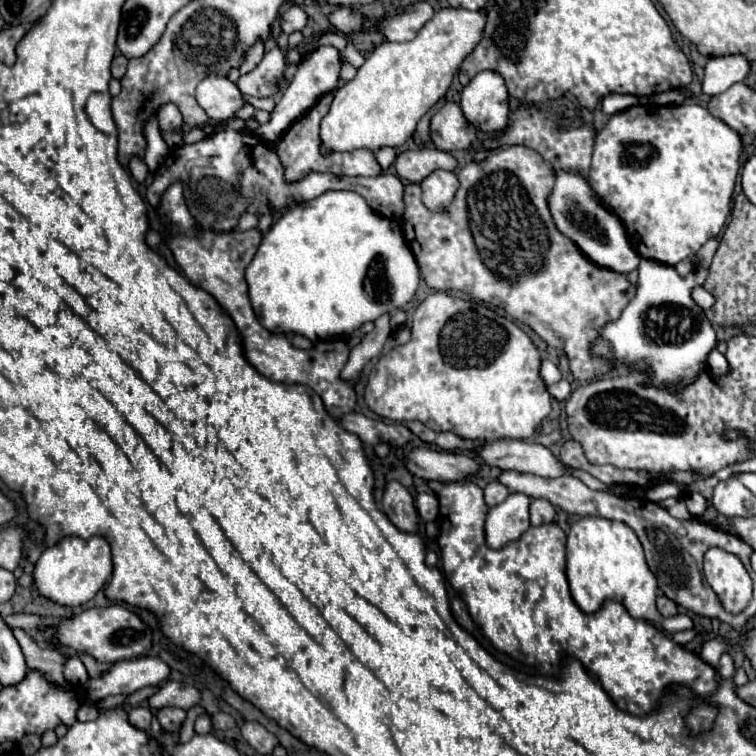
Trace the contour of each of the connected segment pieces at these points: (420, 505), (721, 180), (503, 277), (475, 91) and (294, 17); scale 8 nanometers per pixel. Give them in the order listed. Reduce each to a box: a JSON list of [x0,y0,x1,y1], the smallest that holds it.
[[415,493,439,523],[589,103,741,265],[401,145,635,383],[461,71,507,133],[281,5,307,35]]

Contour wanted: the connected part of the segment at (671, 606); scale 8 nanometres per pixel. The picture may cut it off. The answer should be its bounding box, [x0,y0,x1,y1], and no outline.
[657,595,677,617]

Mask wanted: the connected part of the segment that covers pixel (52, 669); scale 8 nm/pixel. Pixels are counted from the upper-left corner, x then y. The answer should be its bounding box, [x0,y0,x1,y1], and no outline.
[13,629,67,691]

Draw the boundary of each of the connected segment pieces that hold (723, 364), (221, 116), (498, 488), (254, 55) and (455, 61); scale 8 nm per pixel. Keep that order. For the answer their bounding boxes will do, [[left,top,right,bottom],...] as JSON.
[[709,349,729,375],[195,75,245,123],[485,481,509,507],[239,41,265,75],[321,7,485,153]]

